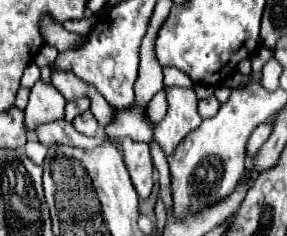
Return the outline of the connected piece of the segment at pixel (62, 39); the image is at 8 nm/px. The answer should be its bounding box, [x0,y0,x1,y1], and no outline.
[43,17,81,51]

